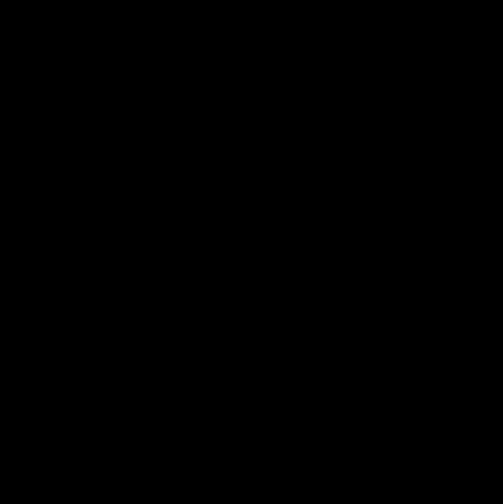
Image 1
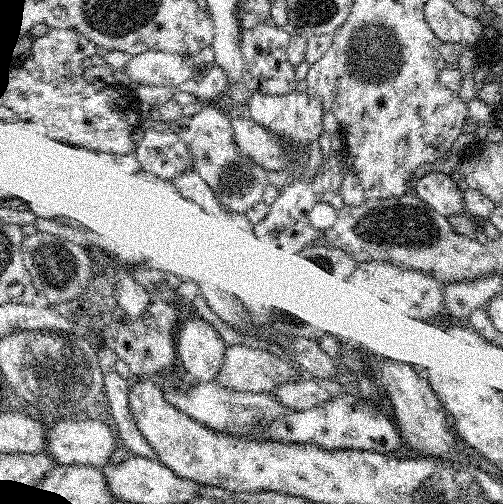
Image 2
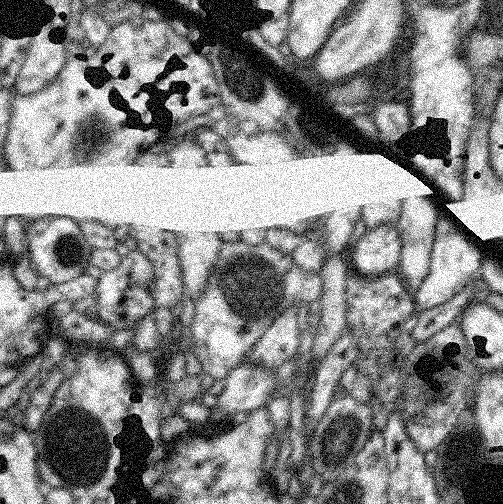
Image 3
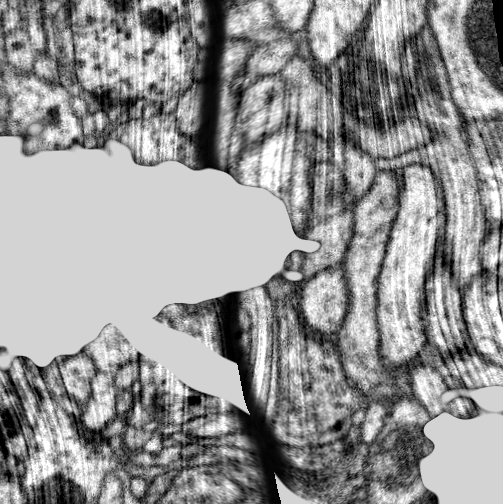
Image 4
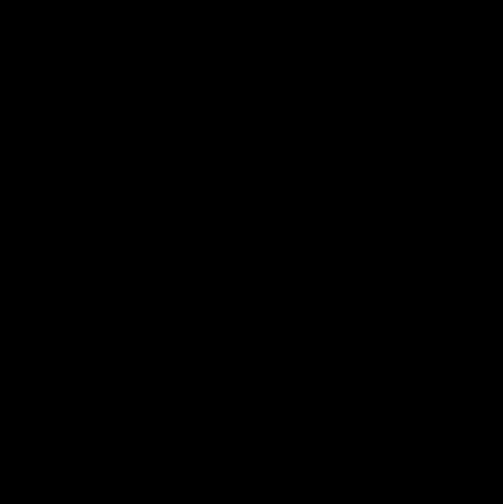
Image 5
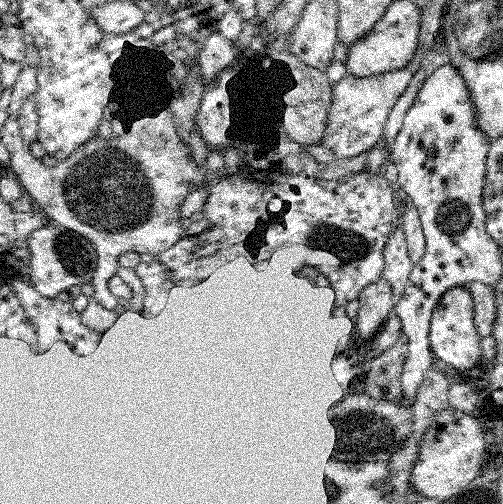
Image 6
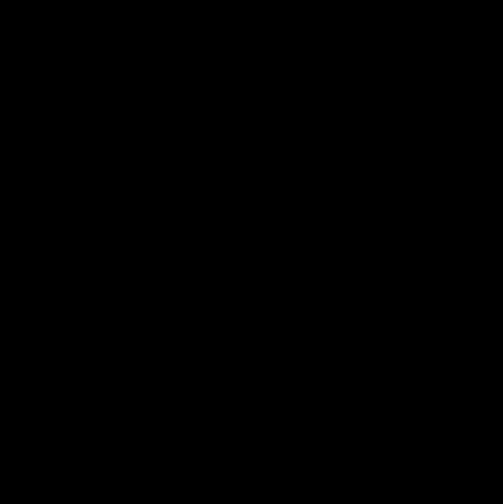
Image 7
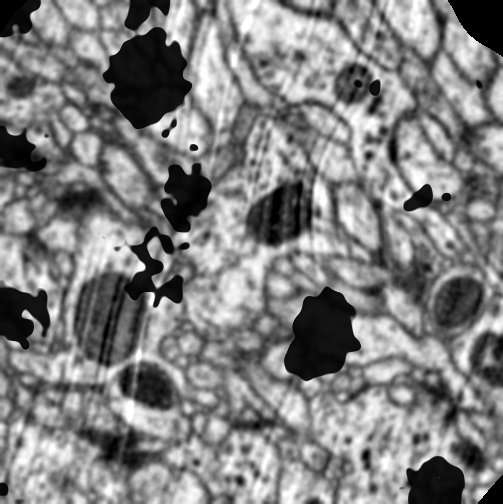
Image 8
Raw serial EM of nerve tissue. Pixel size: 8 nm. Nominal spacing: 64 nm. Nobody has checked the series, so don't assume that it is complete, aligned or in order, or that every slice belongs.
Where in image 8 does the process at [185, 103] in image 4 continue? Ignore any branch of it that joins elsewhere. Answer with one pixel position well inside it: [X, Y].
[120, 166]

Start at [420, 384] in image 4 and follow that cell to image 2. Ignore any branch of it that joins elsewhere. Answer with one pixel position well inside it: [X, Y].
[93, 442]

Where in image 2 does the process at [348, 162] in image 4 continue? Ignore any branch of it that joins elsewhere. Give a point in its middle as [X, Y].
[300, 396]

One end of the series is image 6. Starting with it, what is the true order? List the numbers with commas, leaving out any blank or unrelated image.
6, 8, 2, 3, 4

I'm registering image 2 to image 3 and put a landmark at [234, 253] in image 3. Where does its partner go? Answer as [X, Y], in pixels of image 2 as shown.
[265, 175]

